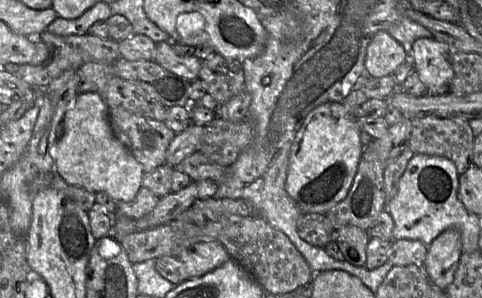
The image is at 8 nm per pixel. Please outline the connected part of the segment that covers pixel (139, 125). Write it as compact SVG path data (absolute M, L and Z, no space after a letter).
M110 107L108 118L114 135L141 164L144 174L165 163L166 151L176 135L163 121L139 116L121 107Z

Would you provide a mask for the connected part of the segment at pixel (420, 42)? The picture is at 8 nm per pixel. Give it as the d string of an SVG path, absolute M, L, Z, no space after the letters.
M419 38L413 43L414 71L430 95L448 92L454 77L449 47L446 43L431 38Z

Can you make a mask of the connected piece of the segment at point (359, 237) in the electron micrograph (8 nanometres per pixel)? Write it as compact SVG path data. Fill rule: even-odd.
M346 225L335 231L335 241L344 259L354 266L366 266L366 251L370 236L366 230Z

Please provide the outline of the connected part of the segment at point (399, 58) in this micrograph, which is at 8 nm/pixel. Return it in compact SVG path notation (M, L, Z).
M378 31L371 39L365 57L365 69L375 78L393 75L396 68L406 61L403 46L386 31Z

